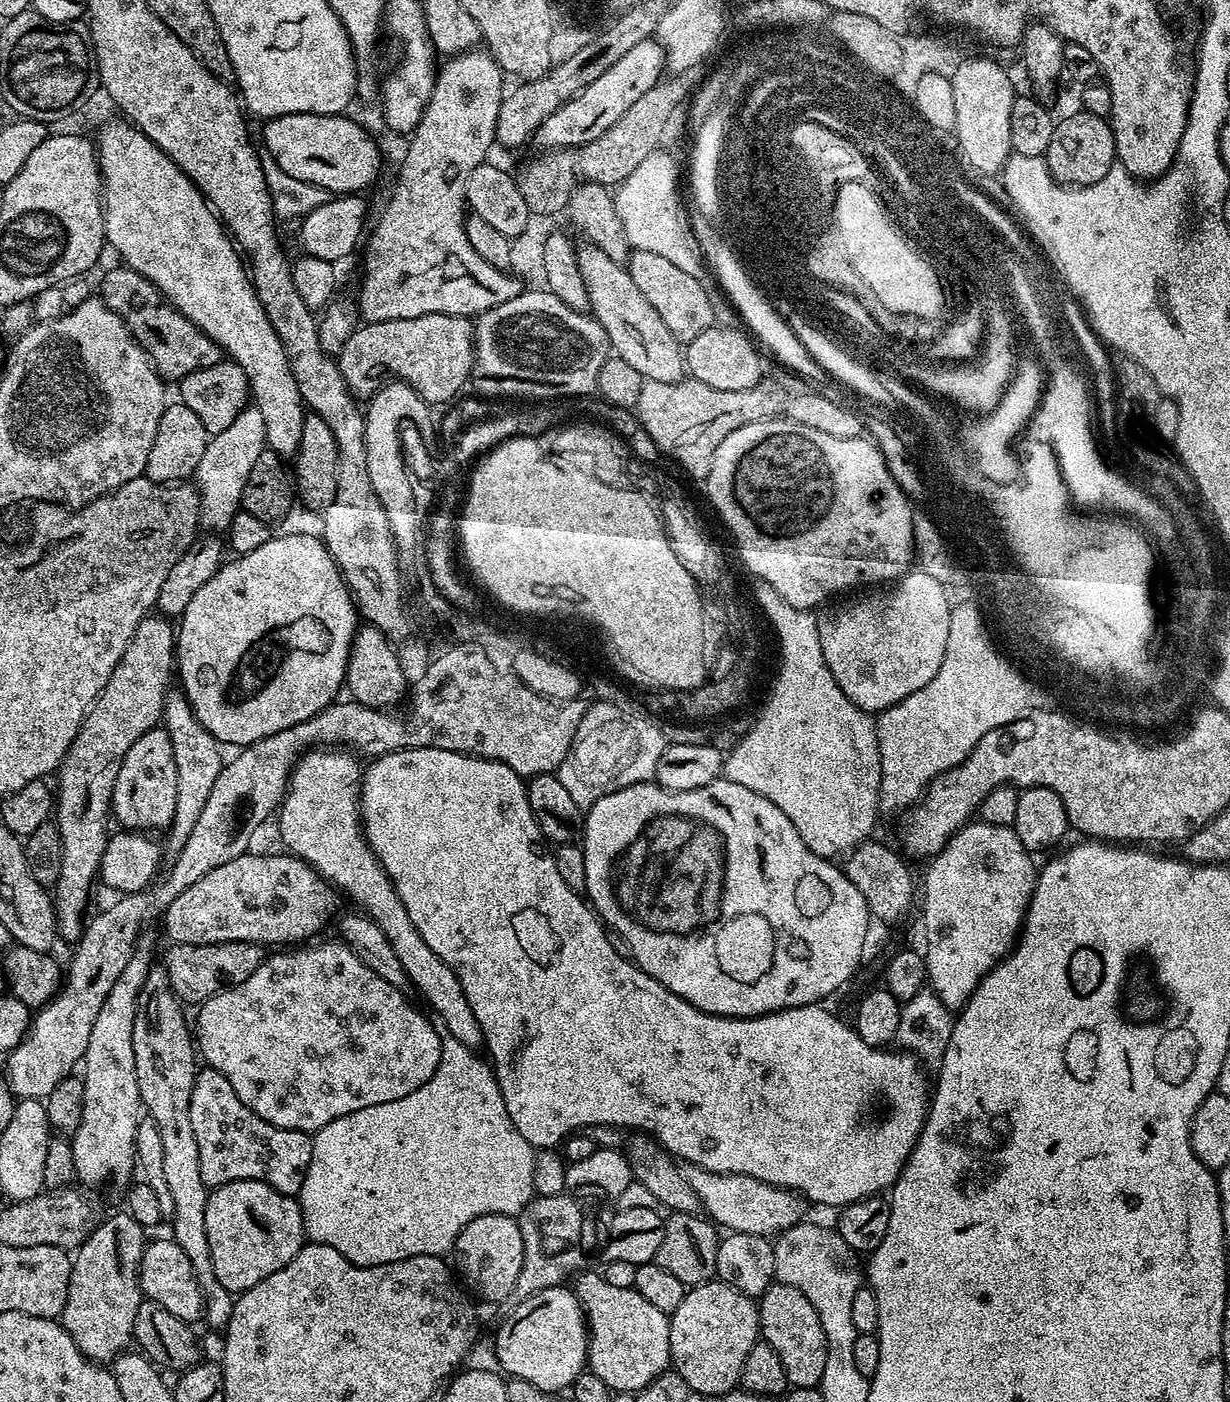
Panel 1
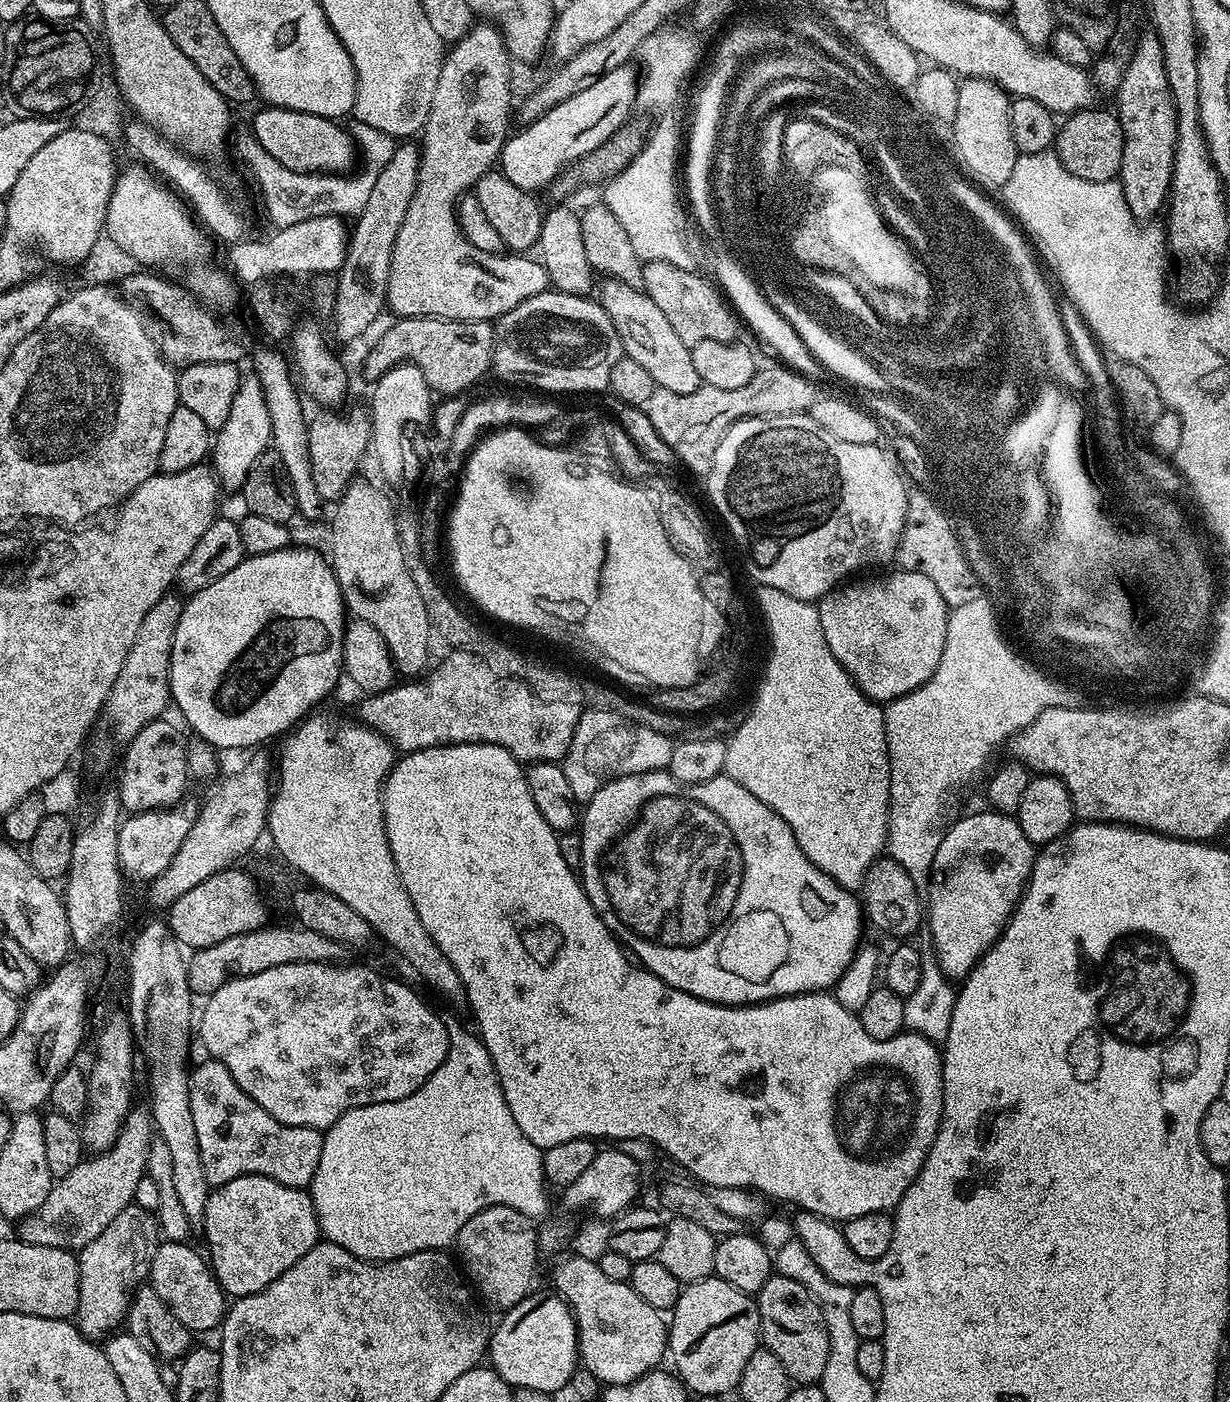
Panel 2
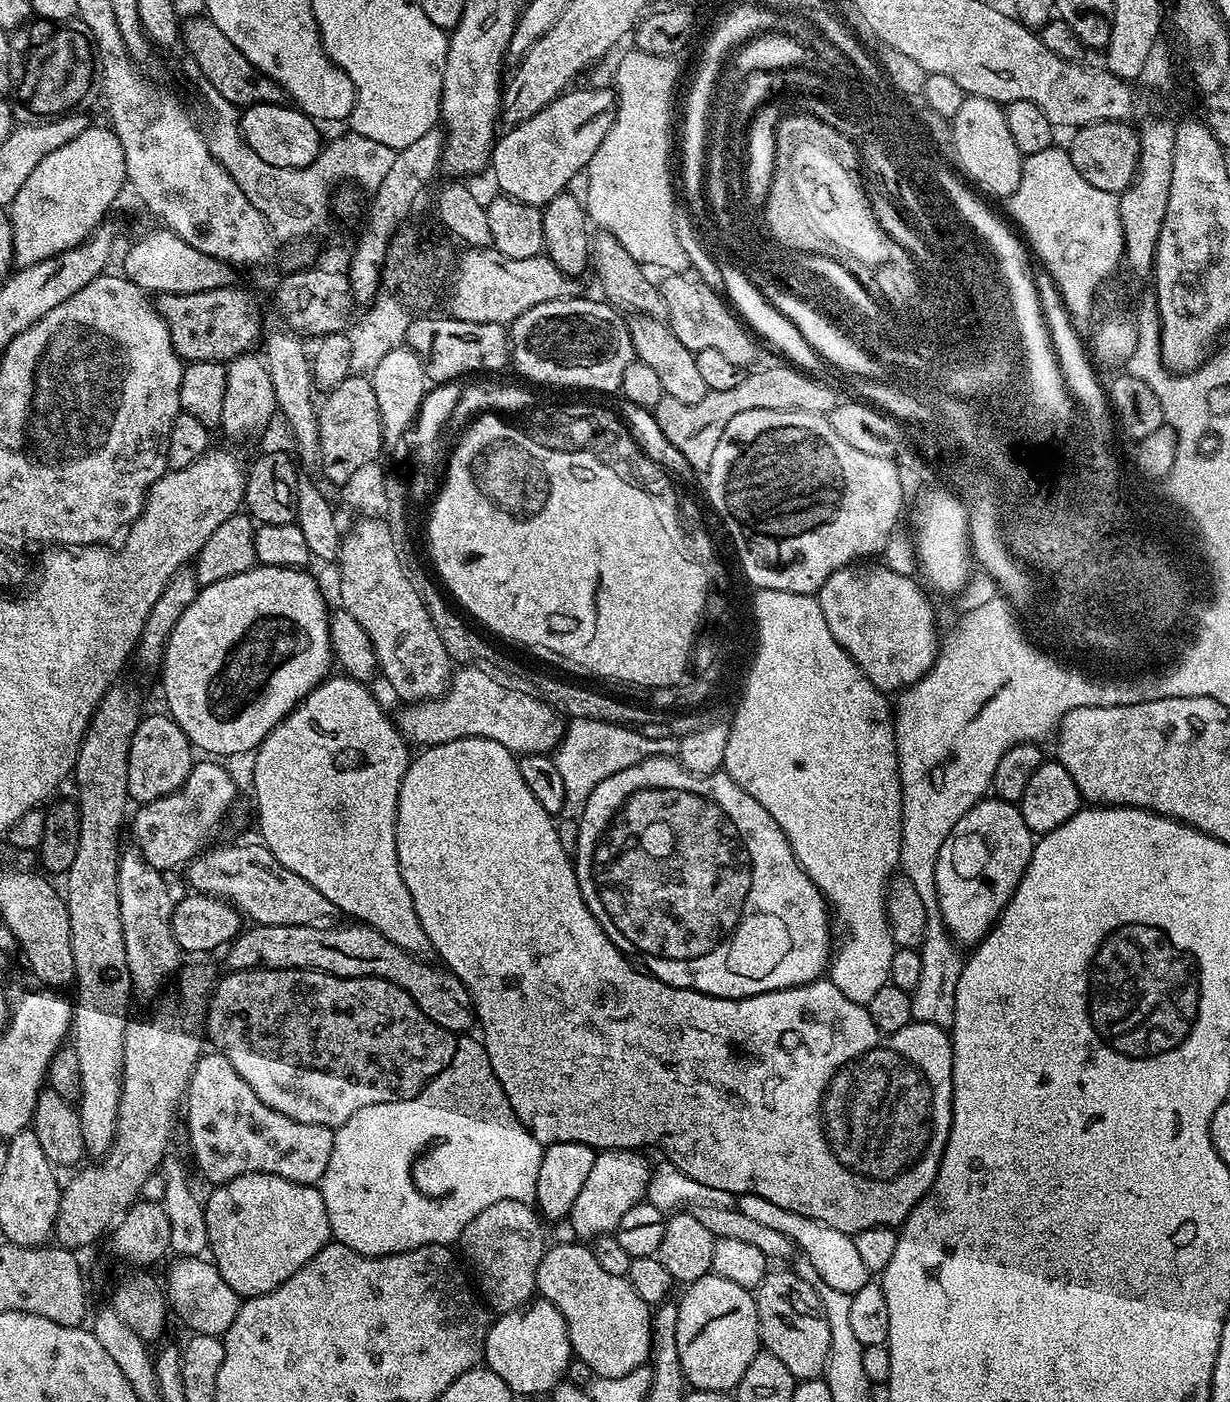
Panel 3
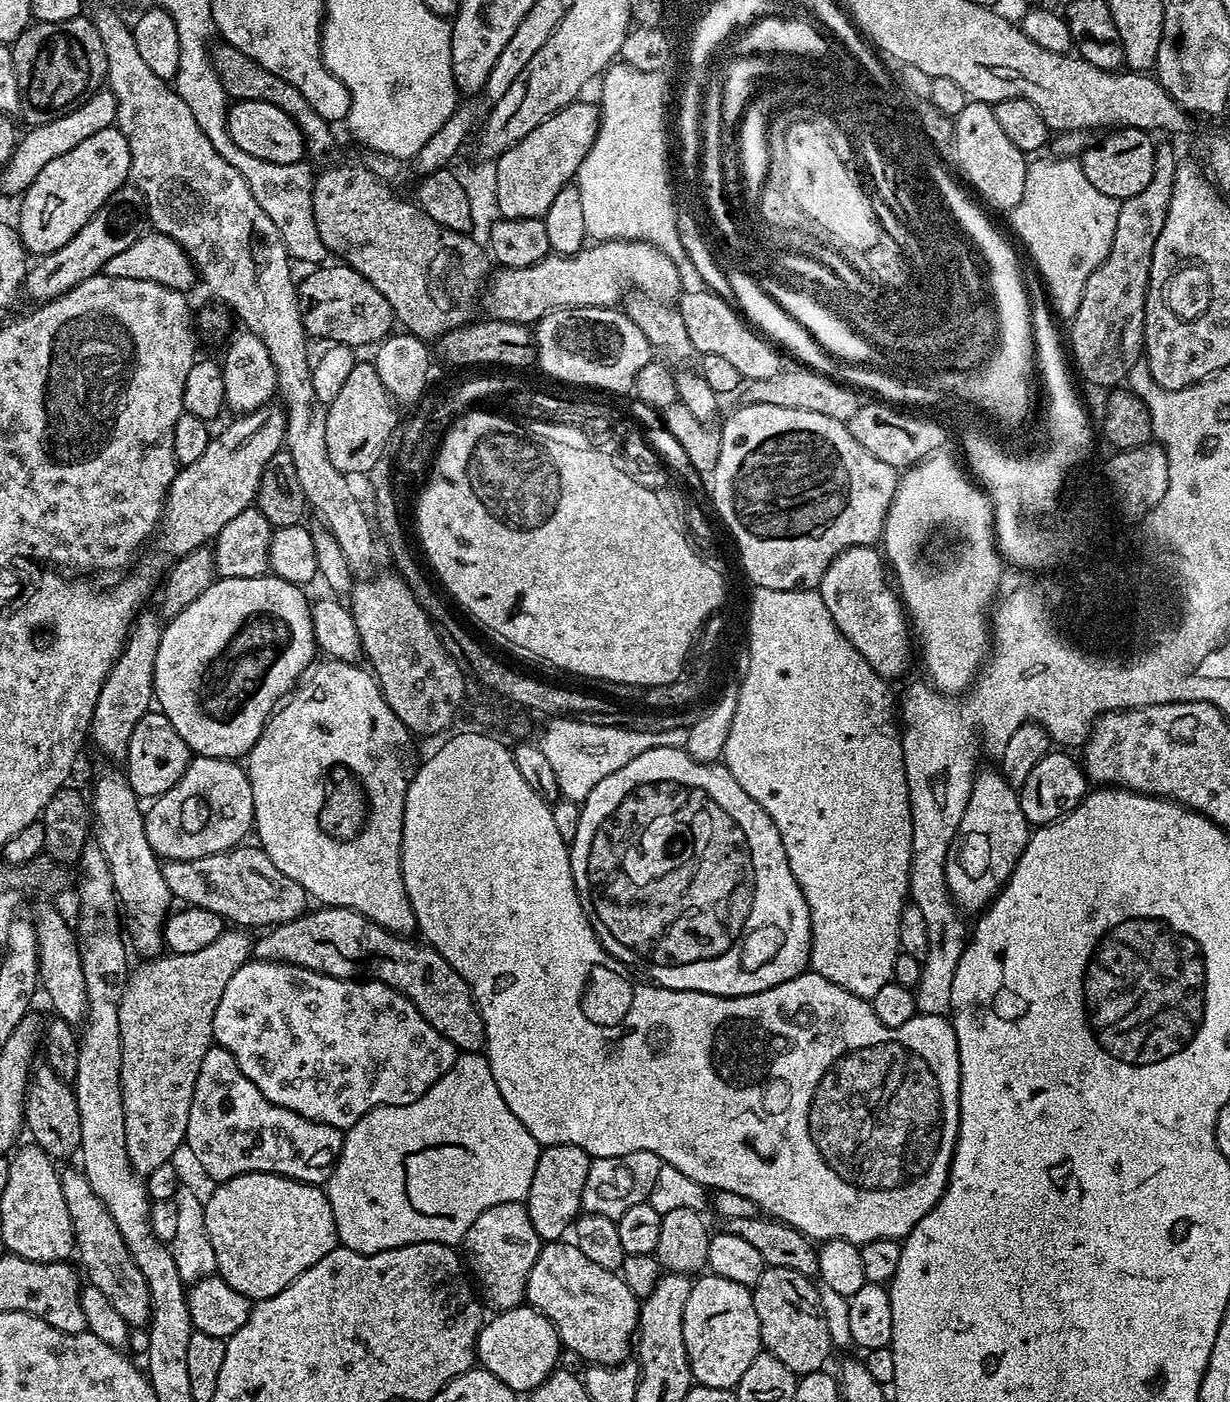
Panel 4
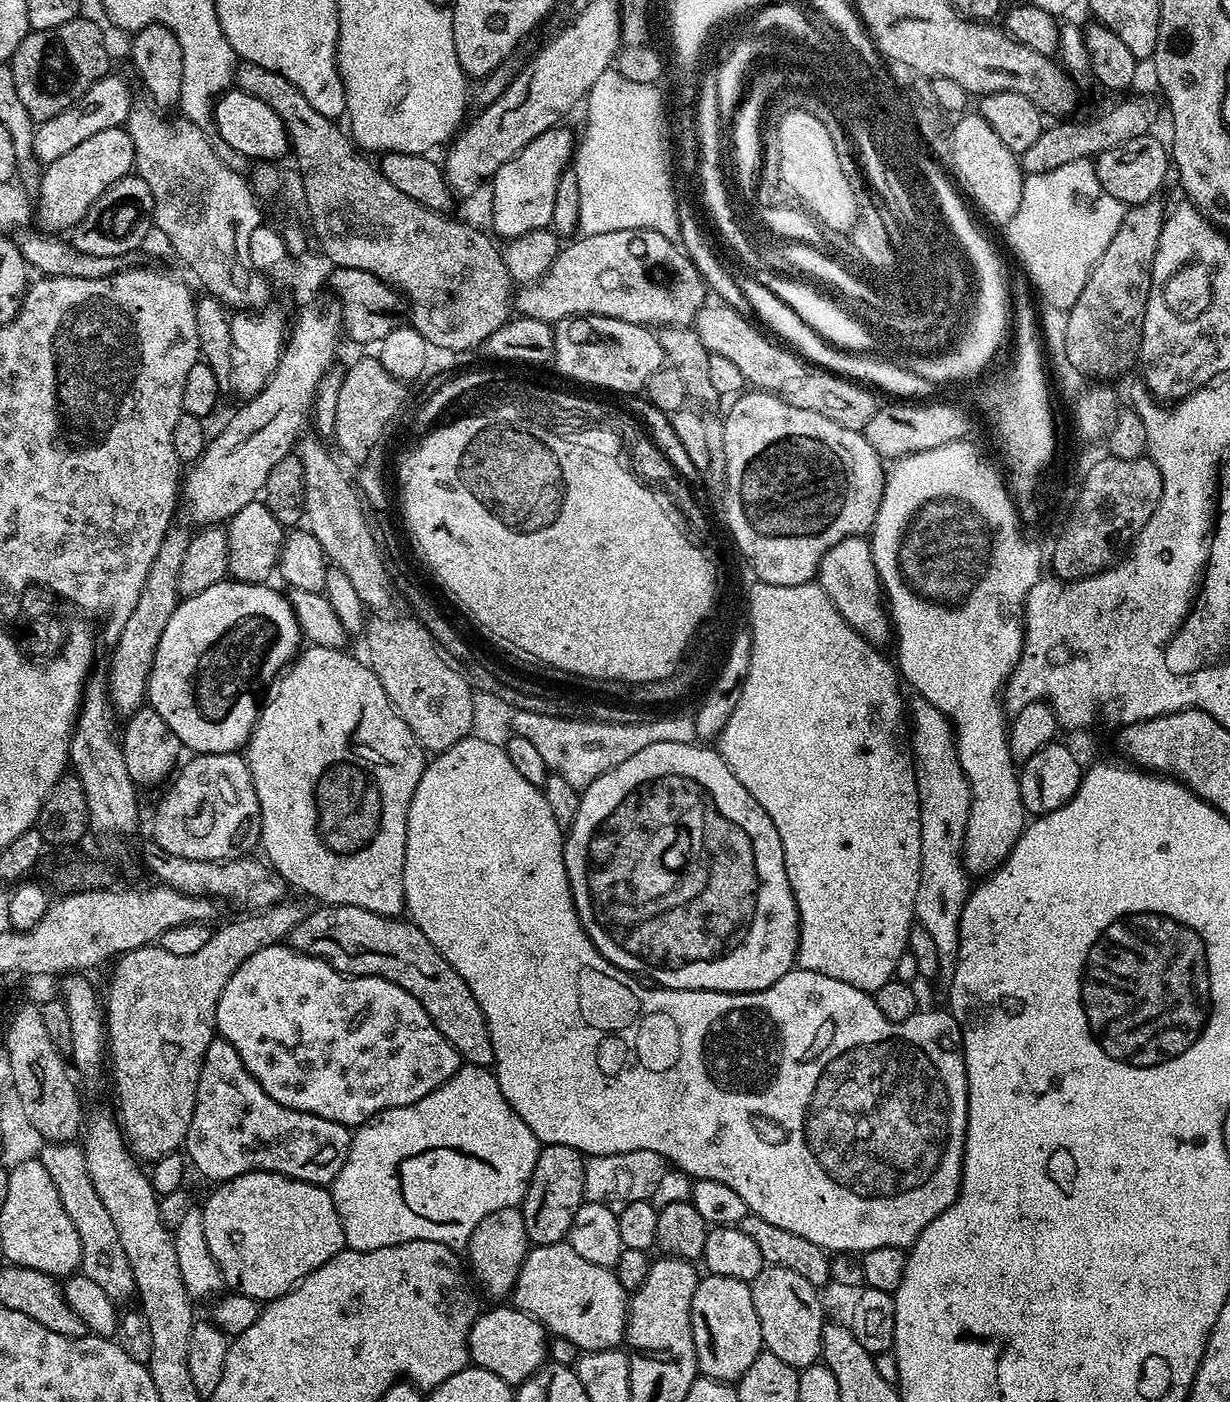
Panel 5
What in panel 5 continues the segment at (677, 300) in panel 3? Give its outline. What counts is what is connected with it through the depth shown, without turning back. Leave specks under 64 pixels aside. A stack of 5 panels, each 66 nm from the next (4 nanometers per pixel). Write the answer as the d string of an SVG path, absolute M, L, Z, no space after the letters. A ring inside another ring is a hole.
M705 303L704 307L697 310L694 329L708 348L709 353L722 354L722 358L730 358L730 362L734 362L734 366L738 366L738 370L742 370L745 381L753 389L779 393L804 377L805 361L791 348L769 338L755 323L740 316L727 304L713 303Z

